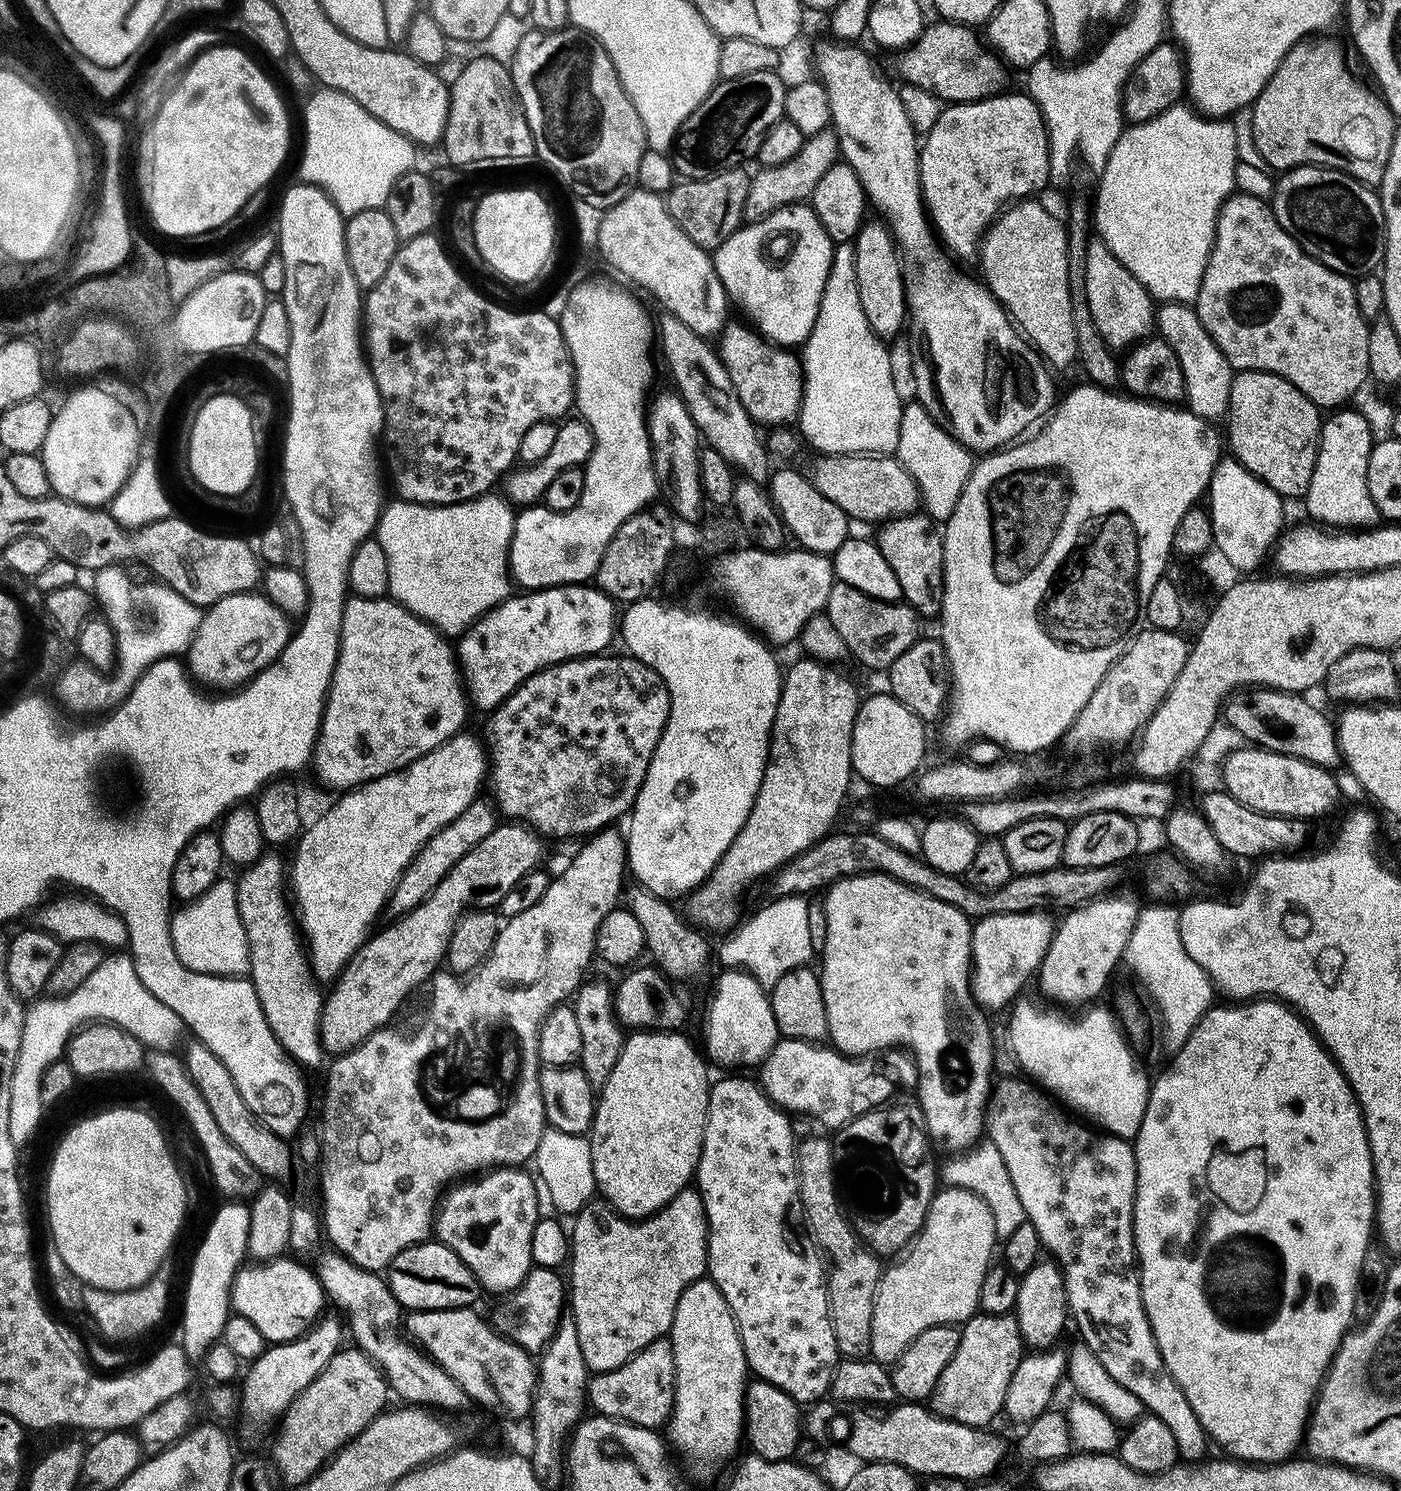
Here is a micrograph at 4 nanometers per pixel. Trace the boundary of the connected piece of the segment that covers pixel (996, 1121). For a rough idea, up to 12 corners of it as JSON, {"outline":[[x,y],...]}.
{"outline":[[1024,1080],[986,1136],[1106,1374],[1209,1438],[1142,1306],[1135,1147]]}

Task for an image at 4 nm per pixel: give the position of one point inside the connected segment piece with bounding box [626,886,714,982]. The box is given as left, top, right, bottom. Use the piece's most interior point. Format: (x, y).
(679, 952)

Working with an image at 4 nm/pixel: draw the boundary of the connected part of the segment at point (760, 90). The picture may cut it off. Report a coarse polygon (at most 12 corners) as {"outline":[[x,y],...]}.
{"outline":[[775,71],[720,80],[676,135],[681,177],[747,165],[785,119]]}

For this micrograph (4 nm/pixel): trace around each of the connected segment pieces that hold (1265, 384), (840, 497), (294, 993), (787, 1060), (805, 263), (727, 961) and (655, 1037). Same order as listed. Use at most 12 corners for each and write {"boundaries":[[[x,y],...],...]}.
{"boundaries":[[[1278,374],[1232,377],[1226,444],[1280,497],[1308,495],[1322,412]],[[895,455],[816,456],[812,485],[853,521],[921,507]],[[265,851],[236,884],[247,975],[266,1022],[316,1068],[322,992]],[[777,1039],[760,1087],[839,1130],[915,1089],[904,1050],[857,1058]],[[807,204],[737,228],[720,281],[765,340],[814,330],[834,245]],[[782,896],[725,935],[725,969],[765,990],[814,956],[808,900]],[[633,1031],[590,1129],[599,1195],[652,1216],[696,1175],[709,1065]]]}

